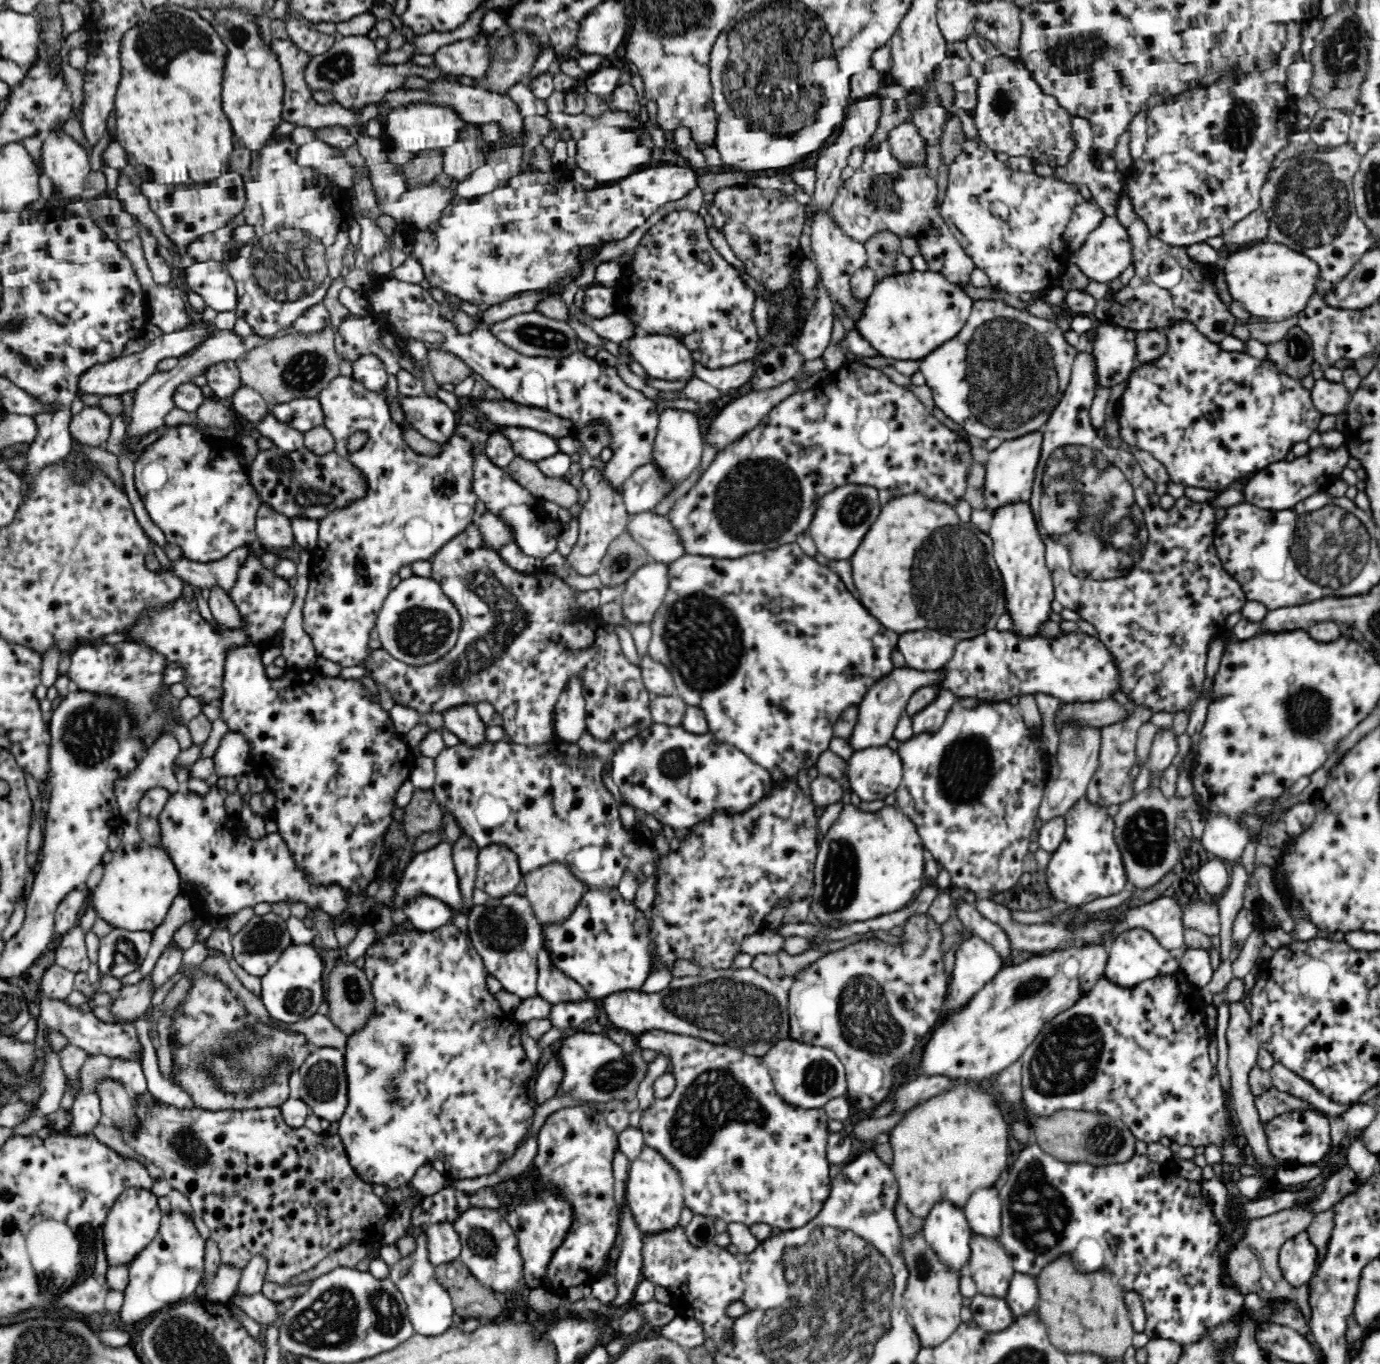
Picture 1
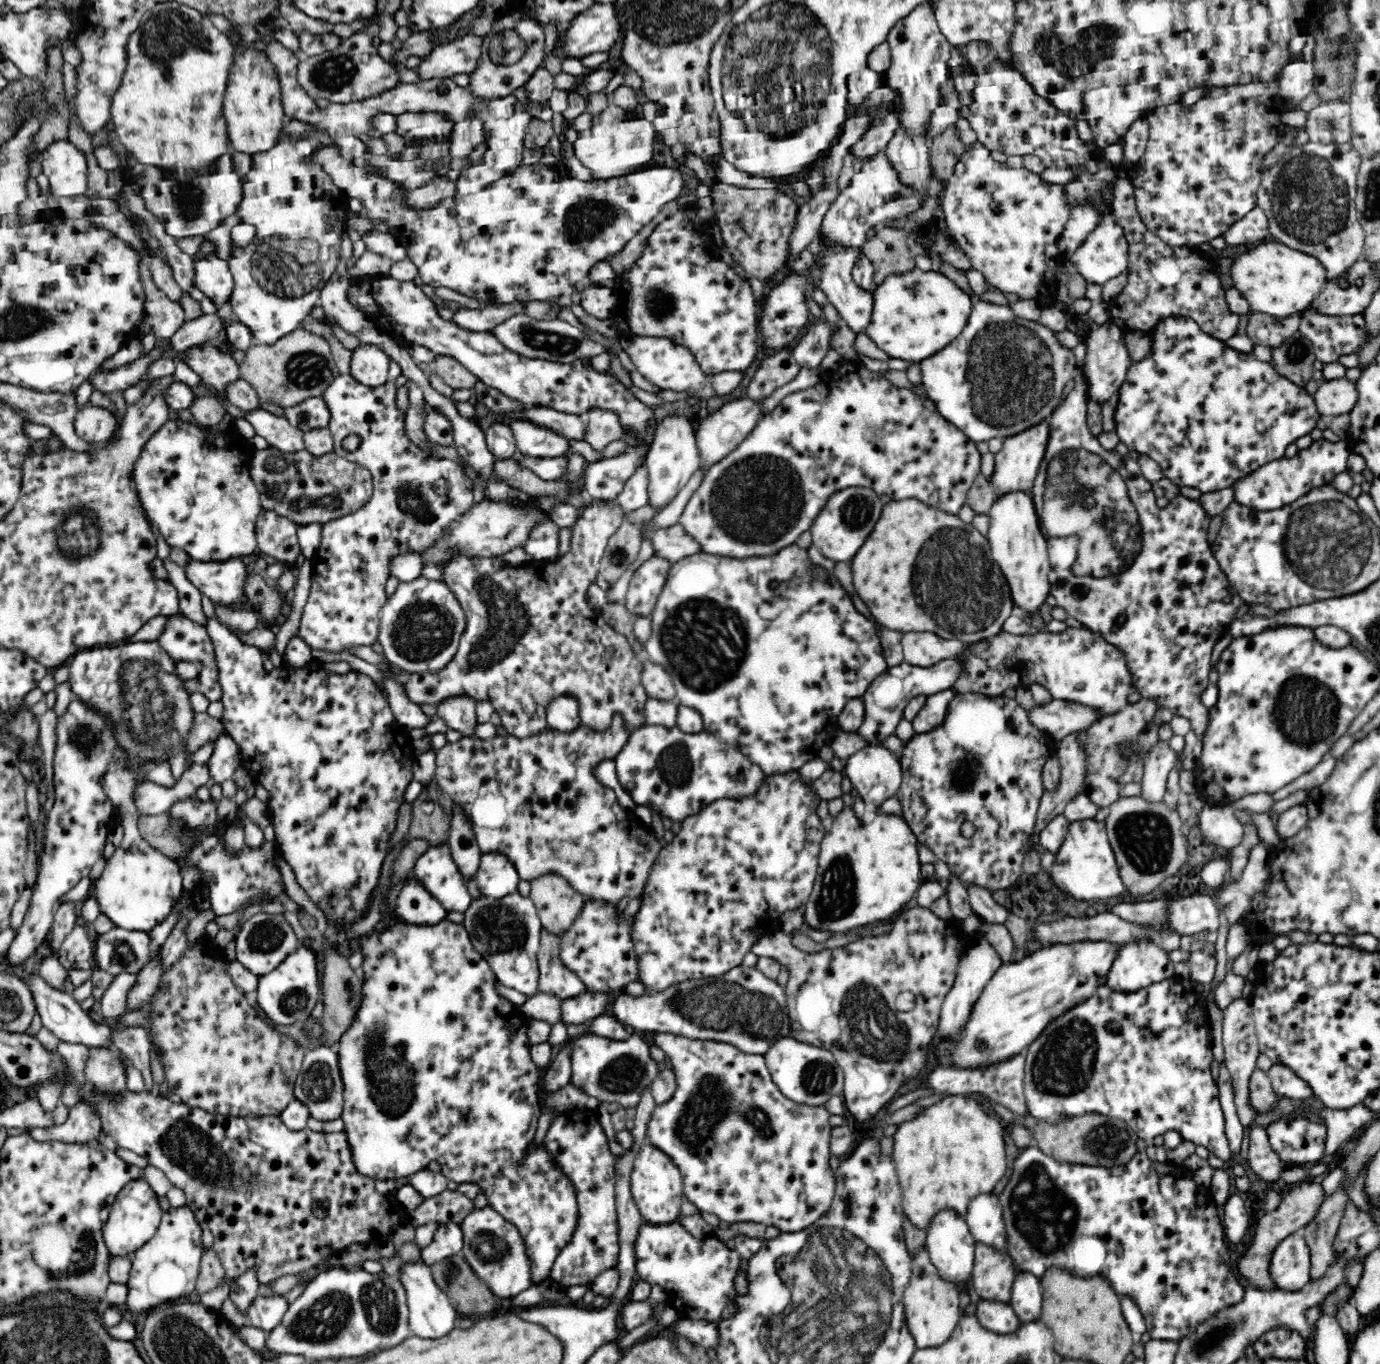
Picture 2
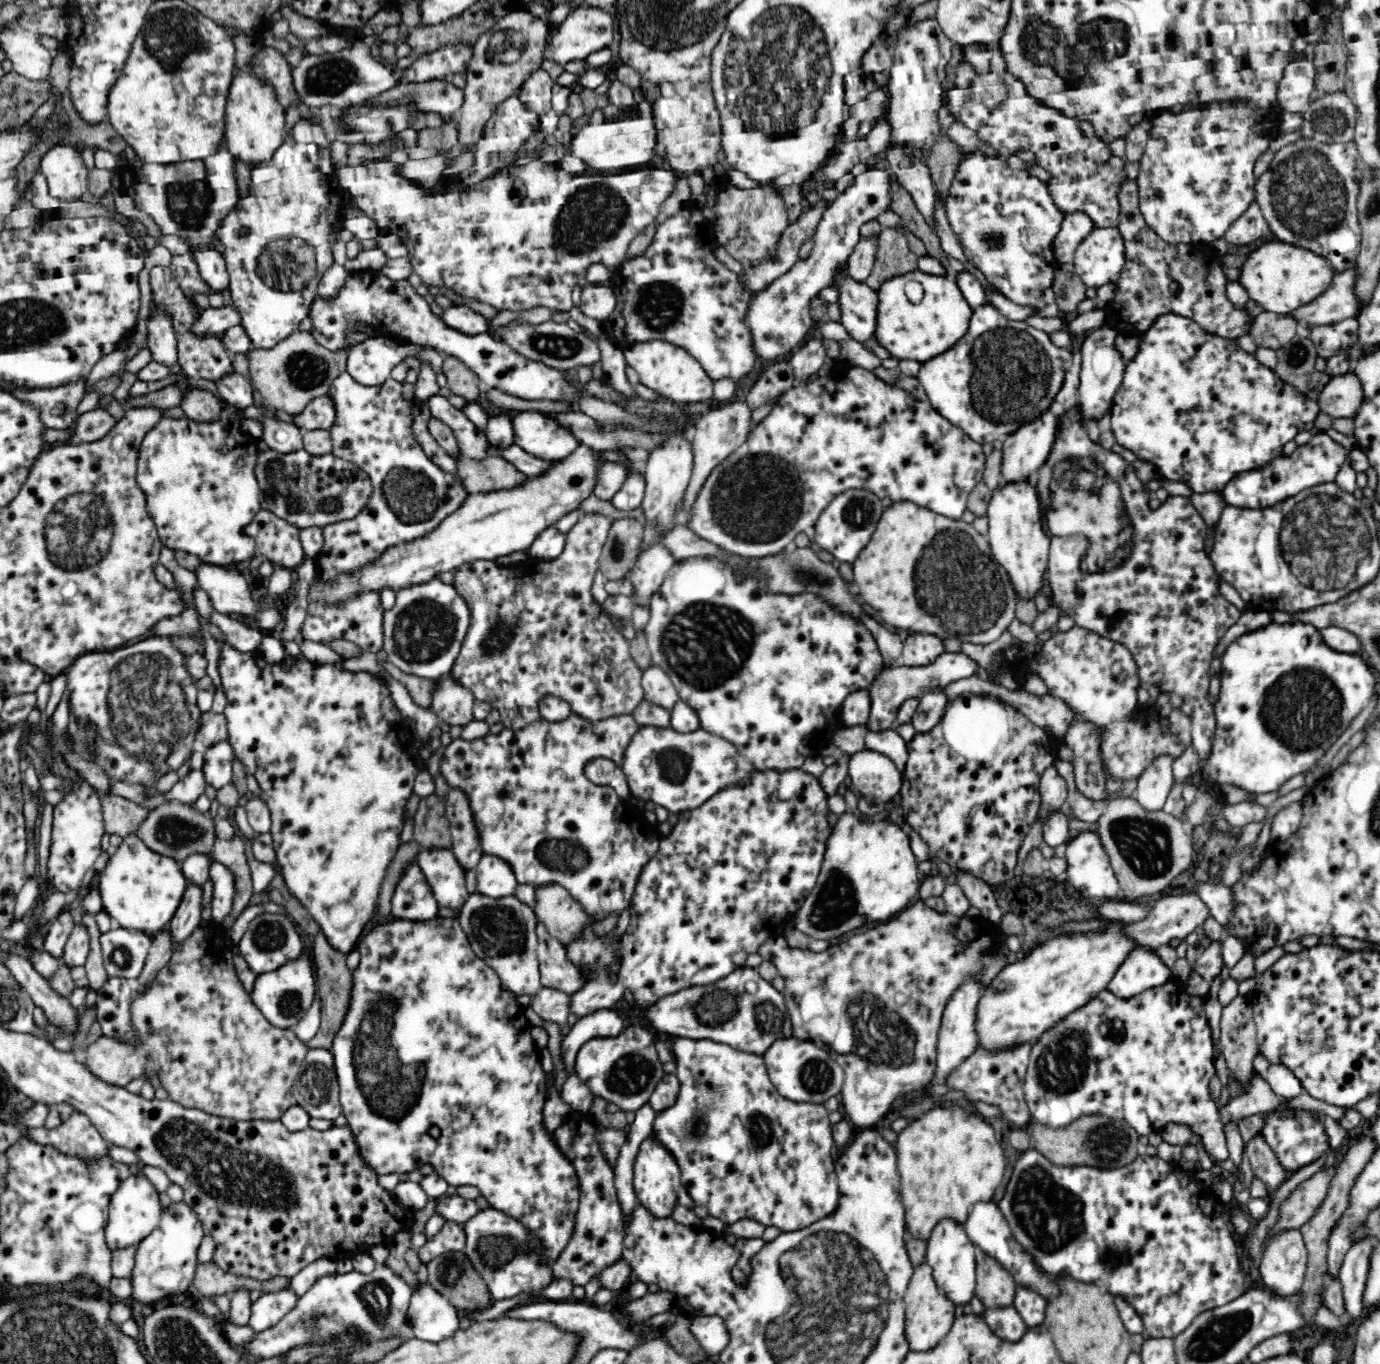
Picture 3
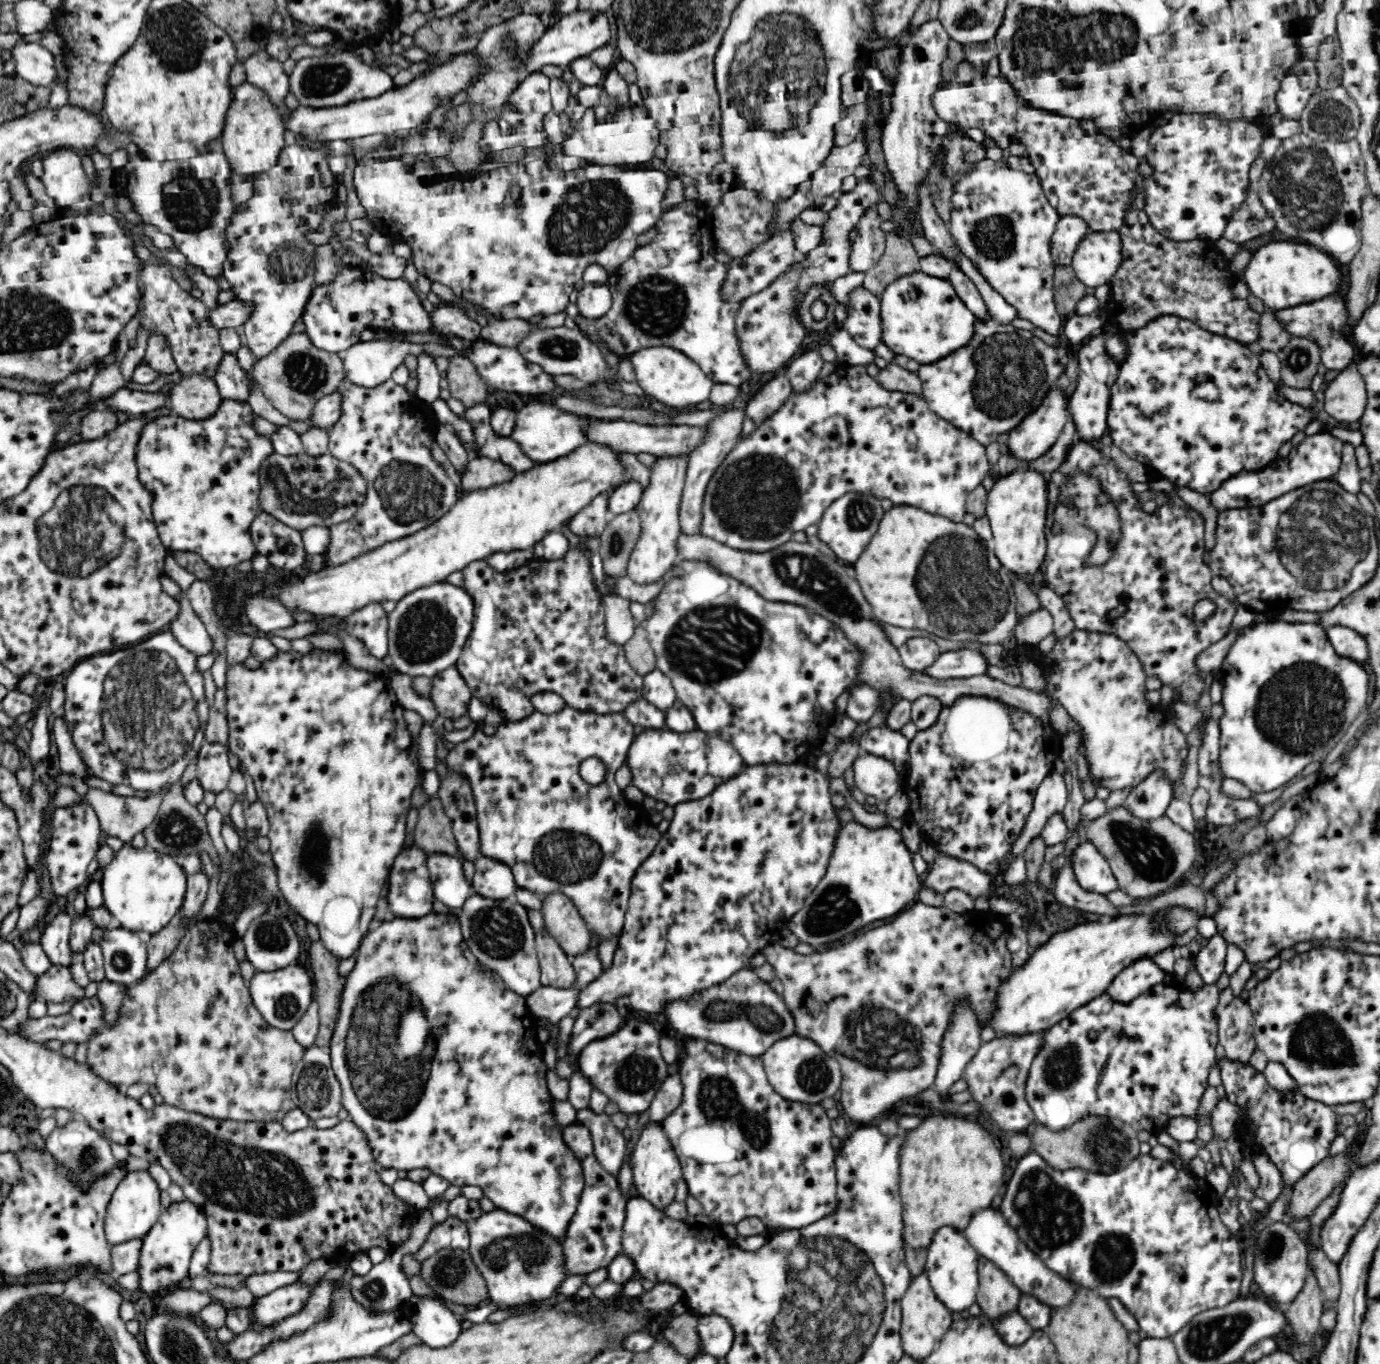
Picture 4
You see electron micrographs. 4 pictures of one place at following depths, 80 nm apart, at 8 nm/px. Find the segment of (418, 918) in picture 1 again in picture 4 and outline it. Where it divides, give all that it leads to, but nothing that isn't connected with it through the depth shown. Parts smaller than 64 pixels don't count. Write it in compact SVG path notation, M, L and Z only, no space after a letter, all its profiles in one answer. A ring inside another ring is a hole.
M415 842L410 847L404 846L400 854L394 858L384 892L392 916L420 917L433 911L432 902L435 898L430 873L426 866L427 856L427 852L418 847Z

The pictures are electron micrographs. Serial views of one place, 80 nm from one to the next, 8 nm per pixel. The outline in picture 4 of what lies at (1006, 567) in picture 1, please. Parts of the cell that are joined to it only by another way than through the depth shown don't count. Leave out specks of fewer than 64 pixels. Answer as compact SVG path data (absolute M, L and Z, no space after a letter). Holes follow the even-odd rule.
M1021 464L1004 476L1000 475L988 492L985 515L991 524L996 556L1002 566L1015 572L1020 579L1026 574L1036 574L1046 556L1048 506L1047 479L1027 464Z

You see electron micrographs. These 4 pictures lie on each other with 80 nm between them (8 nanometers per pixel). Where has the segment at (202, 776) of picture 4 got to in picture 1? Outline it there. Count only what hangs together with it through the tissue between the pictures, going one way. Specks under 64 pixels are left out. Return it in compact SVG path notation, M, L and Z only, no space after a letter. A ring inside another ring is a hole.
M228 731L212 758L214 773L219 778L238 778L243 773L252 771L248 742L238 732Z

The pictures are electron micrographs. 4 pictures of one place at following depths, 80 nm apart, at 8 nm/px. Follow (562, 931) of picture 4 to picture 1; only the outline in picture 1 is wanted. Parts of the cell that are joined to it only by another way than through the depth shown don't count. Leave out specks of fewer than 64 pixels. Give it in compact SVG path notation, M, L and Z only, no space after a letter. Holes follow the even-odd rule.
M550 863L525 874L523 882L527 886L525 896L532 903L535 915L542 926L555 925L569 919L587 890L582 881L578 881L568 868L558 863Z

